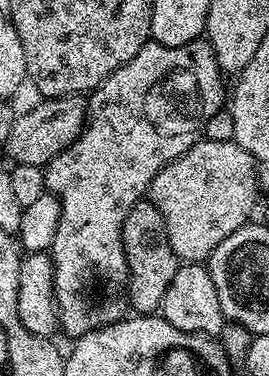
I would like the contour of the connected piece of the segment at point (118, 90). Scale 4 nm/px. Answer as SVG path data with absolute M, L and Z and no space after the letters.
M201 37L177 47L164 47L161 43L149 41L142 45L142 49L138 49L138 53L134 53L134 57L130 57L130 61L126 61L126 65L122 65L117 71L110 73L110 77L106 77L101 81L100 86L91 92L86 103L84 131L69 147L62 149L60 153L53 157L47 167L43 168L45 188L60 200L60 220L58 221L58 229L54 233L50 254L54 265L56 313L61 332L65 331L66 334L72 335L71 337L79 337L91 331L96 331L100 327L109 327L111 323L116 323L119 319L125 318L130 307L128 301L128 262L122 241L122 225L126 221L126 215L130 213L130 209L134 209L134 205L139 199L145 198L149 194L157 173L170 160L186 154L198 141L198 136L203 132L206 121L210 121L210 117L214 117L214 113L218 113L225 106L226 87L224 91L224 79L226 80L225 72L220 70L218 61L214 57L212 44L208 42L207 38Z

